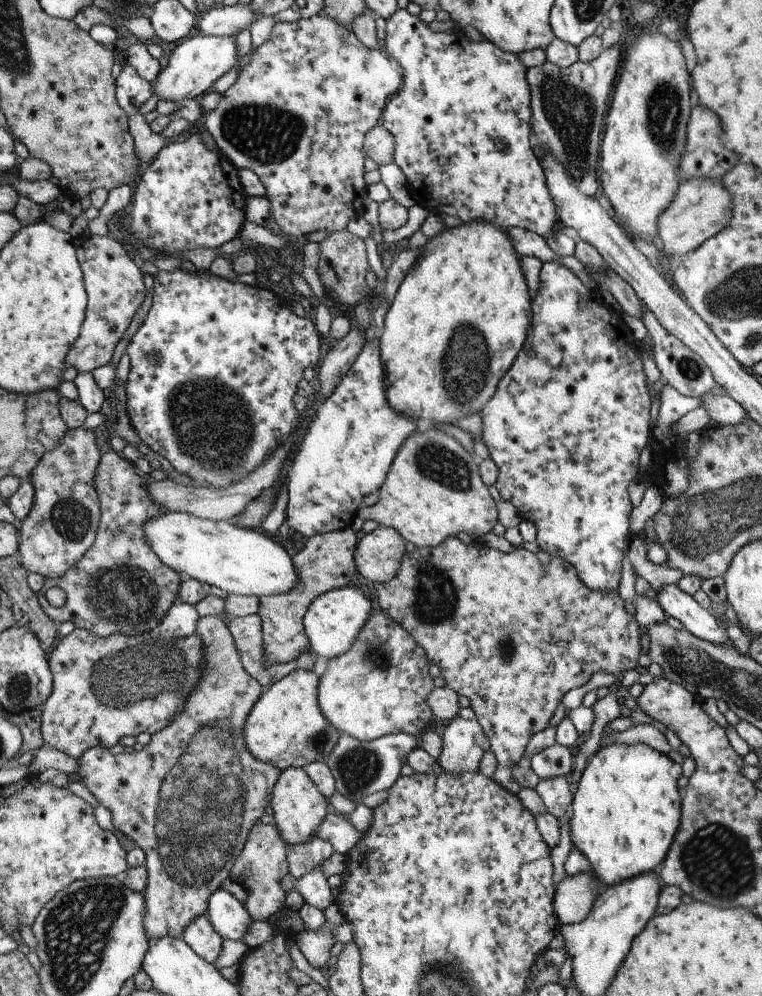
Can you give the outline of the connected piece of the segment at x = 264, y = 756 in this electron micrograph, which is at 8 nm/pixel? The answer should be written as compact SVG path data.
M296 669L272 683L252 710L247 719L243 735L250 752L264 762L272 763L284 771L291 767L305 767L314 761L326 760L332 754L342 735L348 735L334 728L322 712L319 702L320 678L313 669Z

